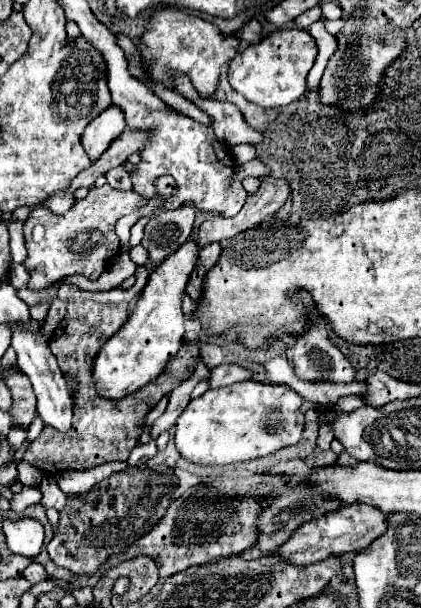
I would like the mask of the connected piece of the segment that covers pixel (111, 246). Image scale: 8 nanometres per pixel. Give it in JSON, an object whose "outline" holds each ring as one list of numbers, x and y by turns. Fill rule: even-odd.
{"outline":[[102,185,90,189,88,197,78,199,64,215,56,215,46,207,34,207,24,223,24,239,28,249,24,267,30,271,28,289,44,289,54,281,76,273,96,281,106,263,120,251,120,239,114,233,116,221,122,215,136,211,140,203,144,203,144,199,140,199,136,191,118,191,110,185]]}

